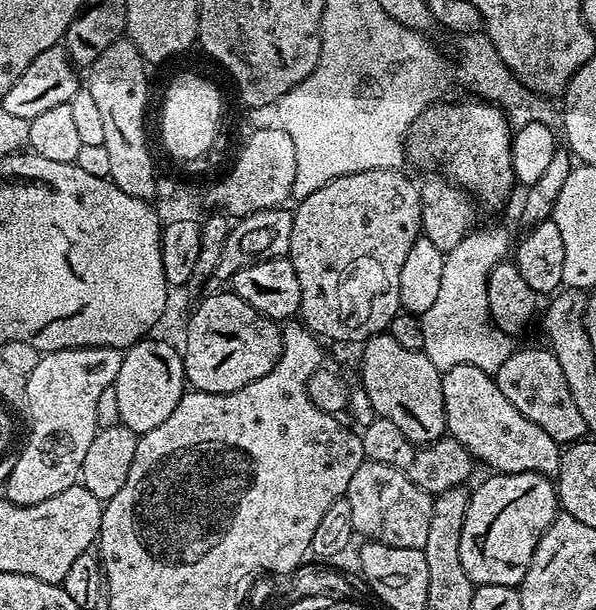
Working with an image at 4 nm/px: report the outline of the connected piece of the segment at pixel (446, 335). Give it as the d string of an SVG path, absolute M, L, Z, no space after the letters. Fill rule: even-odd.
M495 223L492 227L471 231L465 241L444 254L441 289L433 306L421 317L425 329L422 351L440 373L453 369L453 365L477 365L477 369L493 373L510 357L513 339L491 320L487 282L489 273L508 258L512 247L510 229L503 223Z

